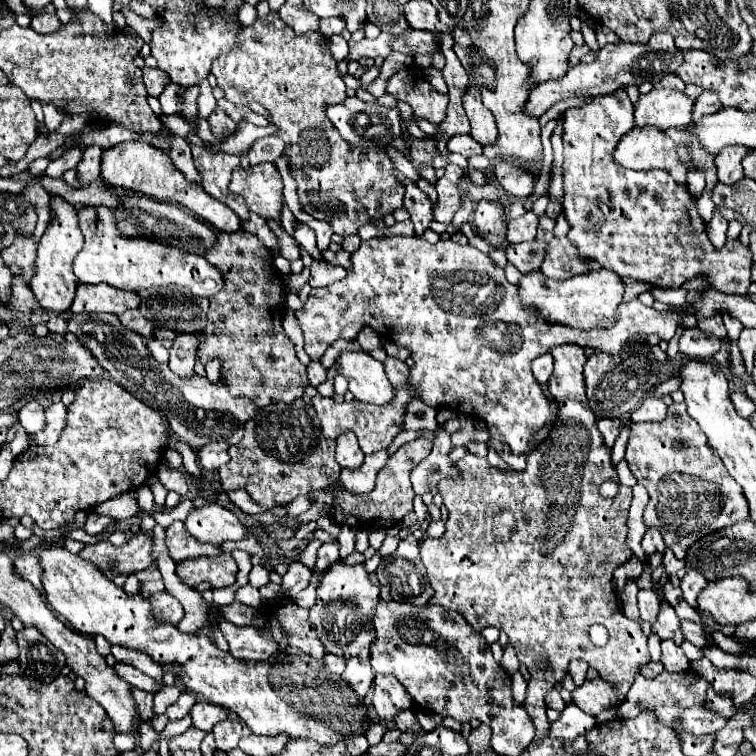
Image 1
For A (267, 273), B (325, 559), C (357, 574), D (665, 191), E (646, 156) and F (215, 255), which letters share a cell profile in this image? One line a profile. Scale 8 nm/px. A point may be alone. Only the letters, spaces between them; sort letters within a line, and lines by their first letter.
A F
B
C
D
E

